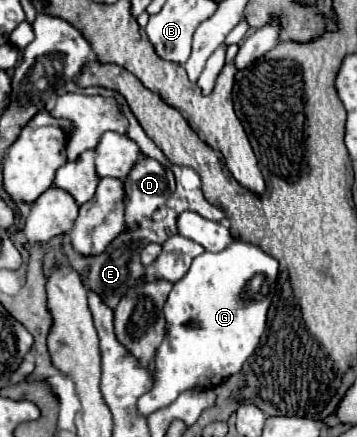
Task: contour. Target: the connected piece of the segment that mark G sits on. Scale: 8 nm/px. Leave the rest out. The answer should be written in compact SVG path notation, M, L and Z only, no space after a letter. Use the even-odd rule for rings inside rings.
M234 240L226 250L222 252L204 252L198 258L194 258L188 274L178 280L164 304L164 316L166 316L166 338L160 344L156 358L154 358L154 384L152 388L138 398L138 414L150 416L152 412L170 406L180 392L192 388L192 386L204 386L204 388L214 388L218 386L224 378L240 372L242 364L252 356L256 350L260 336L266 326L266 312L270 306L270 288L274 288L278 276L278 262L268 256L264 250L260 250L254 244ZM256 276L264 276L264 286L260 294L264 294L260 300L246 300L244 298L244 288L248 282Z

